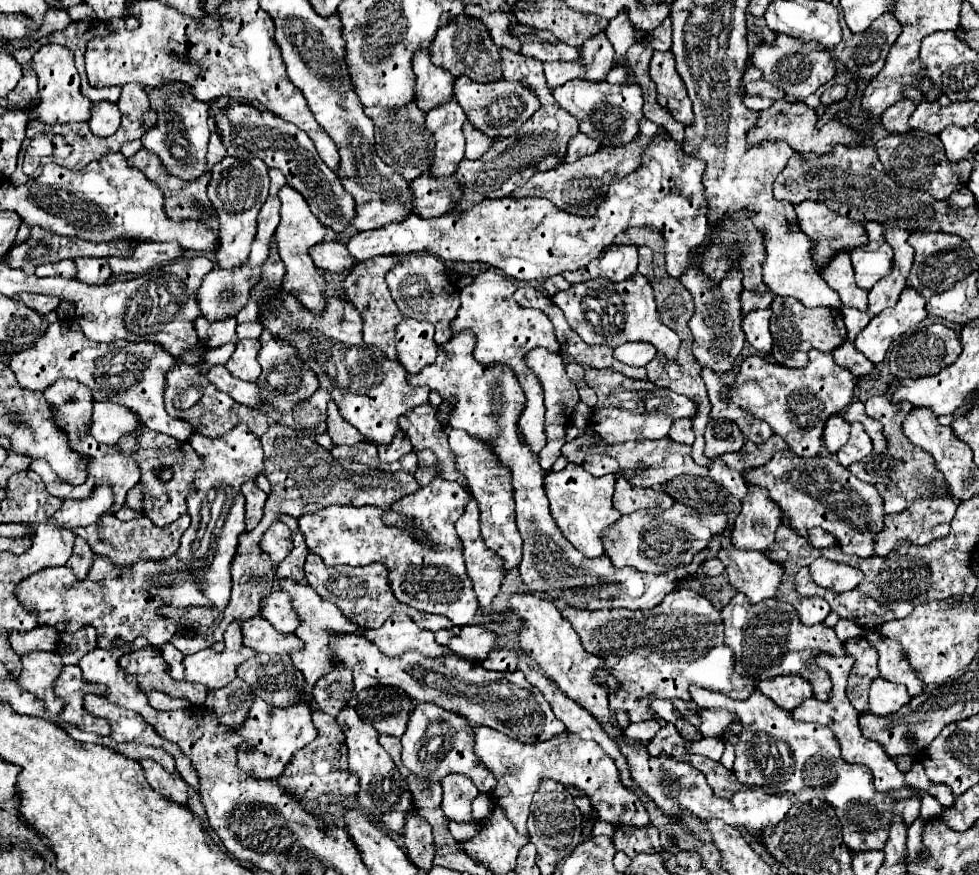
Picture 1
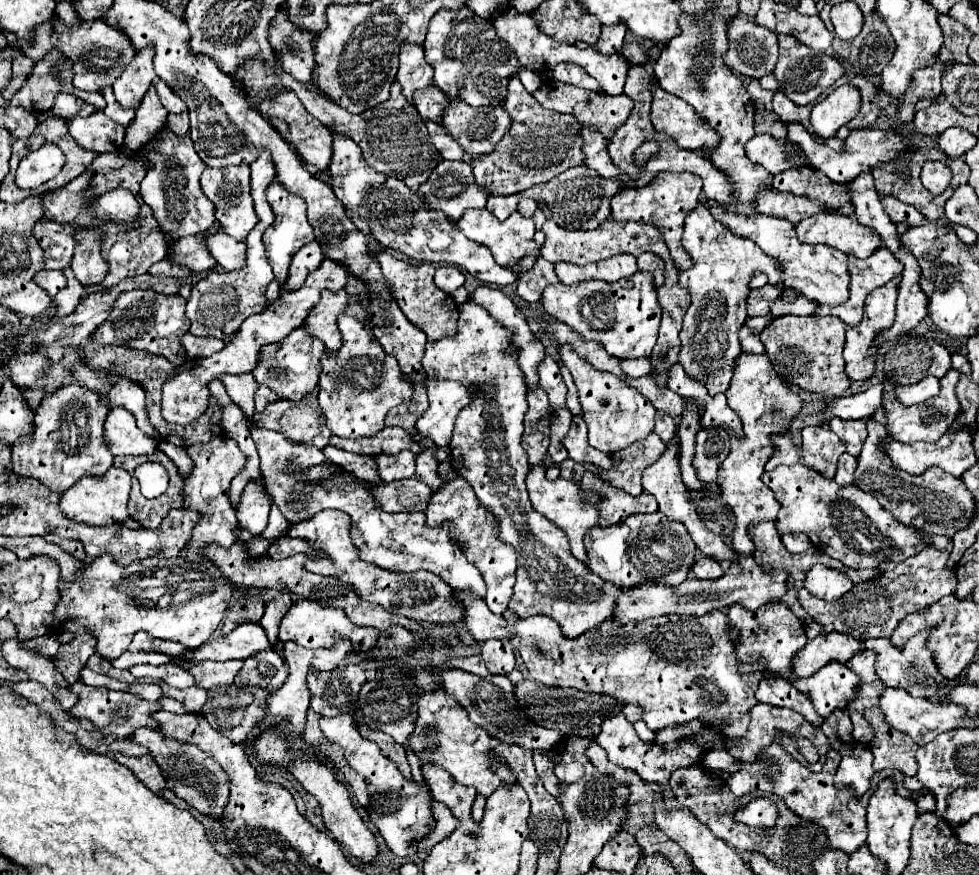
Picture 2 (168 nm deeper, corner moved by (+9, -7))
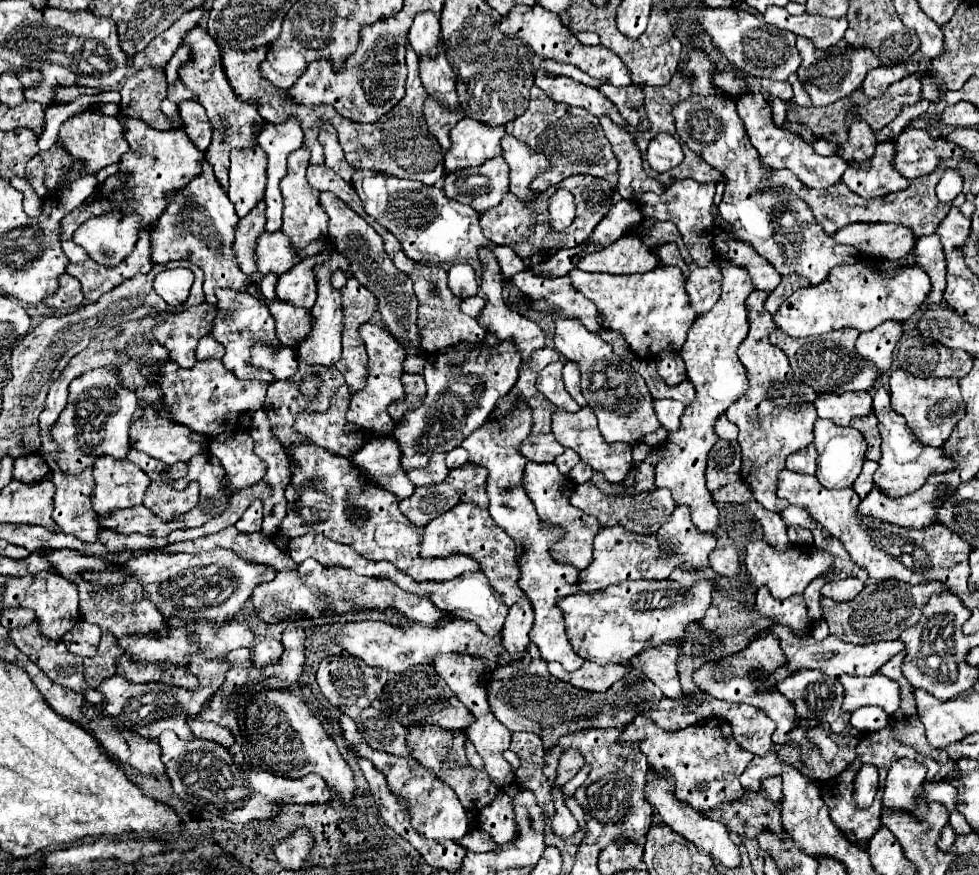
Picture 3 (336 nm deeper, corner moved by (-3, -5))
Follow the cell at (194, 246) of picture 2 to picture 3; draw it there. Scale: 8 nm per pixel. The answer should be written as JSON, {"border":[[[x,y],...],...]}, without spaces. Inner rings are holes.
{"border":[[[262,202],[244,218],[240,218],[240,222],[234,228],[234,258],[236,264],[240,266],[240,270],[244,274],[252,274],[254,270],[254,256],[252,256],[252,248],[254,248],[254,238],[258,238],[258,234],[264,232],[264,224],[266,224],[266,216],[264,216],[264,208]]]}

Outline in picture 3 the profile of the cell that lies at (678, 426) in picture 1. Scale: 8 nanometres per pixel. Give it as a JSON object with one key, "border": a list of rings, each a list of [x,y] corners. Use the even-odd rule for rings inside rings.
{"border":[[[656,400],[656,414],[660,424],[668,430],[668,432],[676,432],[680,426],[680,416],[684,412],[684,404],[676,402],[676,400]]]}

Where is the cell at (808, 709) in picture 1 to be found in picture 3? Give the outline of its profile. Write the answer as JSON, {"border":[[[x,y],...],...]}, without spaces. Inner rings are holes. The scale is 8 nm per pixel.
{"border":[[[862,764],[854,778],[854,802],[858,808],[870,808],[878,792],[878,768],[874,764]]]}

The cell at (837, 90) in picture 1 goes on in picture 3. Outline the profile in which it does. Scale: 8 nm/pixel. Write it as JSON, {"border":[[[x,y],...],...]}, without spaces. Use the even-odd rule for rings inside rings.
{"border":[[[852,120],[850,140],[838,148],[838,154],[844,160],[862,162],[874,154],[874,148],[876,148],[876,140],[874,140],[874,132],[870,130],[870,126],[864,120]]]}

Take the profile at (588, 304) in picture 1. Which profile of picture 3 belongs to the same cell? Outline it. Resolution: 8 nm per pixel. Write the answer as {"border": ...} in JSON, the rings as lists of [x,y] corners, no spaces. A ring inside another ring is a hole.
{"border":[[[656,266],[646,274],[604,274],[582,272],[578,268],[568,272],[570,284],[592,300],[598,308],[602,326],[612,332],[620,332],[632,352],[642,360],[656,360],[666,348],[680,350],[686,332],[696,320],[696,314],[688,306],[688,294],[684,290],[684,278],[676,266]]]}

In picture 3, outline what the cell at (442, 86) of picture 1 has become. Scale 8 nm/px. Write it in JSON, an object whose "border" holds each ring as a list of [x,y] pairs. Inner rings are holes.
{"border":[[[420,12],[408,32],[410,46],[418,58],[436,58],[440,44],[440,18],[434,12]]]}

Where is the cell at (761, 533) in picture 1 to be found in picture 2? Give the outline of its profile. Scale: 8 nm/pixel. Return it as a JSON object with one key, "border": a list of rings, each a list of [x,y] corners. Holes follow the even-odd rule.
{"border":[[[742,352],[738,360],[734,362],[734,378],[730,384],[730,390],[726,392],[730,408],[740,416],[744,436],[738,438],[734,432],[730,432],[730,454],[722,462],[718,472],[718,484],[722,488],[724,502],[732,508],[736,514],[736,530],[734,530],[734,550],[738,554],[752,554],[754,542],[748,536],[748,526],[758,520],[776,520],[776,514],[780,510],[778,500],[770,492],[770,488],[762,482],[764,464],[770,460],[774,452],[772,434],[786,434],[792,430],[792,420],[798,416],[798,412],[804,406],[804,400],[792,392],[790,384],[774,372],[774,366],[770,364],[766,354],[748,354]]]}

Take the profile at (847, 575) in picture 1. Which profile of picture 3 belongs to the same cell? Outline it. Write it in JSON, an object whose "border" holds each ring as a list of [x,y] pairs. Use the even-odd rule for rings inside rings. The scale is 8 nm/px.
{"border":[[[844,578],[844,580],[838,580],[834,584],[826,584],[822,588],[822,596],[828,596],[832,600],[838,600],[838,602],[846,602],[850,598],[854,598],[860,590],[864,588],[864,584],[858,580],[858,578]]]}

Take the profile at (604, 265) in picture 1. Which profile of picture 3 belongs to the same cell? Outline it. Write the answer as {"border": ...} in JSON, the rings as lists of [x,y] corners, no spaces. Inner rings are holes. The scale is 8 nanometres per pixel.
{"border":[[[626,234],[606,250],[600,250],[598,254],[582,256],[576,266],[584,272],[634,274],[656,268],[656,256],[654,252],[646,250],[646,246],[642,246],[640,238]]]}

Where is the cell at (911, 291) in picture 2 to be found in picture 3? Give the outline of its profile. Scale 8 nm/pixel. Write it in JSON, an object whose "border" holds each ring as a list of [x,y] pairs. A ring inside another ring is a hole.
{"border":[[[936,234],[922,236],[914,244],[914,260],[920,268],[924,268],[932,280],[932,290],[926,296],[926,306],[940,304],[942,292],[946,286],[946,262],[942,258],[942,244],[938,242]]]}

